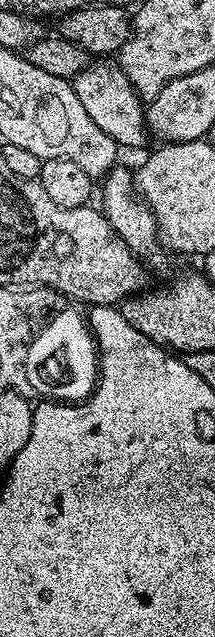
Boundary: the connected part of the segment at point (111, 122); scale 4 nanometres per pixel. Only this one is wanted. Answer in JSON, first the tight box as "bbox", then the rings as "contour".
{"bbox":[73,61,149,148],"contour":[[[91,61],[73,79],[73,86],[77,93],[77,101],[85,105],[85,111],[120,148],[139,147],[146,139],[149,132],[145,126],[145,103],[135,92],[135,86],[125,77],[125,73],[115,61]]]}

